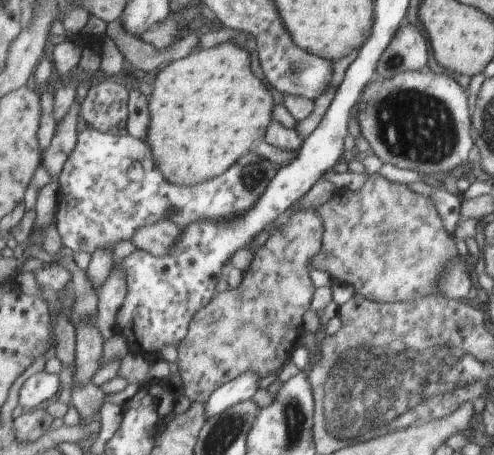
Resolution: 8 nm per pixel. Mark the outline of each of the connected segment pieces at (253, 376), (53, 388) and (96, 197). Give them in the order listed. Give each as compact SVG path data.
M246 372L240 378L229 382L219 388L210 399L208 404L208 419L220 416L222 412L227 412L236 404L249 401L256 396L260 389L260 381L264 376L258 372Z
M41 371L23 384L19 404L25 411L33 410L40 404L52 400L60 391L62 391L62 378L58 374Z
M87 125L86 129L81 132L78 146L62 174L61 182L64 193L56 225L62 236L63 244L72 248L73 251L96 254L98 250L104 248L114 254L113 248L118 242L122 240L133 242L136 232L140 228L158 224L163 220L173 220L178 227L185 229L200 220L206 220L206 222L208 220L230 220L234 216L246 214L266 194L278 171L275 162L254 154L252 150L232 166L226 174L208 182L192 184L192 186L172 184L160 170L150 143L144 142L140 138L134 138L130 134L119 136L96 130L96 128Z

